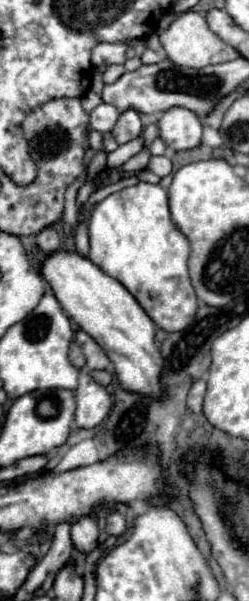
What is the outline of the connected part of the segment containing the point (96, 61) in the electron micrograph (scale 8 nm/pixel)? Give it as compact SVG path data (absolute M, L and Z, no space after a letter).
M118 41L118 43L98 43L92 49L92 65L94 67L104 67L112 63L126 63L128 59L128 47L132 41Z

